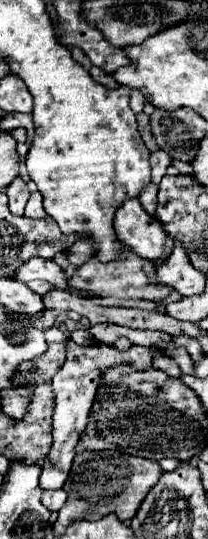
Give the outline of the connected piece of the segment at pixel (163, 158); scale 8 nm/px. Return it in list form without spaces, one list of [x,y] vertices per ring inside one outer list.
[[[155,151],[151,155],[151,169],[153,169],[153,183],[161,183],[163,175],[167,173],[167,167],[173,165],[173,159],[169,159],[167,155],[163,155],[161,151]]]

